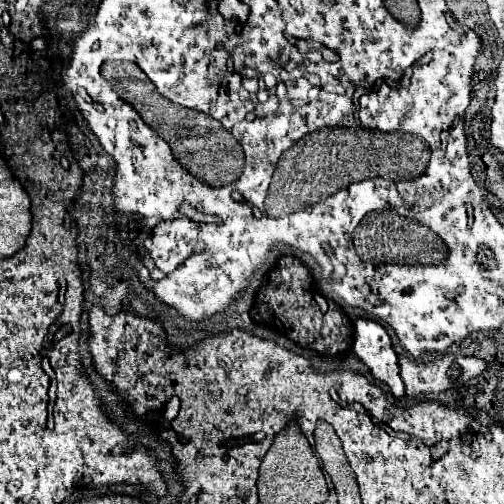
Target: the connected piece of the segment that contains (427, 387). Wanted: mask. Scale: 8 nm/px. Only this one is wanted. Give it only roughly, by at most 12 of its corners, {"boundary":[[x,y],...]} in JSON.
{"boundary":[[443,355],[431,363],[399,359],[407,397],[445,393],[477,377],[485,361]]}

